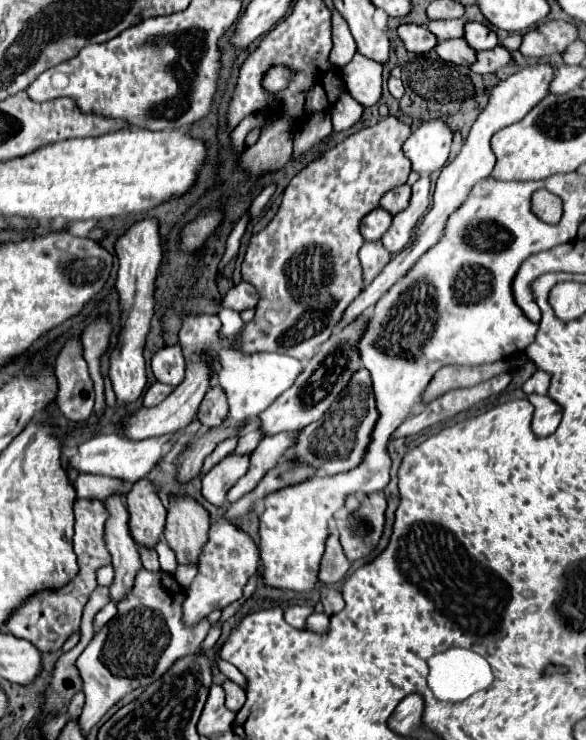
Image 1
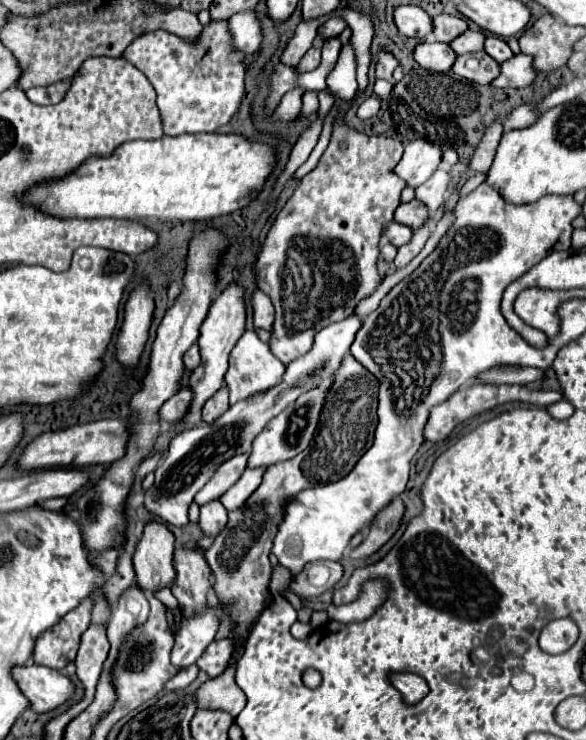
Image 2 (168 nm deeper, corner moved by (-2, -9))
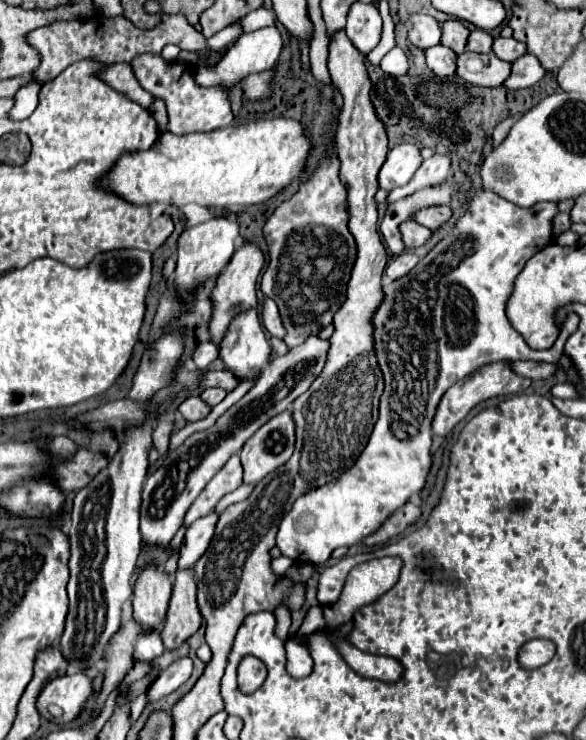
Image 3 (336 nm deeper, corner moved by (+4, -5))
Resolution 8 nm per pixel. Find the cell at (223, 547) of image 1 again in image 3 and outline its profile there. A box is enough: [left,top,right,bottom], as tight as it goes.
[148,657,192,701]

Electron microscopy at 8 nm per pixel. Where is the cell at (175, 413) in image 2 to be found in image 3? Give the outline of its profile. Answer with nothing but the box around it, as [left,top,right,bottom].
[178,397,210,421]

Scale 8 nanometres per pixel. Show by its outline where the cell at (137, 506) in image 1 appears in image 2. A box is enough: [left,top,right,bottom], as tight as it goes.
[134,521,176,593]

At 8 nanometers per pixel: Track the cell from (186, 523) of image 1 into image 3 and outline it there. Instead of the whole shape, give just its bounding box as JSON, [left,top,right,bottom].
[162,571,202,649]

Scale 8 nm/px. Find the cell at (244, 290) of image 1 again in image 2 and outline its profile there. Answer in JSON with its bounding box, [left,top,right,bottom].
[252,291,274,331]

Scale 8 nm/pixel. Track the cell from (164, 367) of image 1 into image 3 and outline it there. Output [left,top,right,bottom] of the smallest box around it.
[192,343,218,369]

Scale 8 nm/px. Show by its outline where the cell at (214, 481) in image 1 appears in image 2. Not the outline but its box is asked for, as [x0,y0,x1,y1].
[200,501,228,537]

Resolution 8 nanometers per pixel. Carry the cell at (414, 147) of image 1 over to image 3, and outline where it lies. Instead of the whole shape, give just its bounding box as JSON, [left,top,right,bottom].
[378,143,424,191]

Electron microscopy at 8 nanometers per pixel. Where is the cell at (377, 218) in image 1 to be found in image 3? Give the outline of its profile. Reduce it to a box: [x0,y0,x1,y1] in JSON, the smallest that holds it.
[400,219,432,249]

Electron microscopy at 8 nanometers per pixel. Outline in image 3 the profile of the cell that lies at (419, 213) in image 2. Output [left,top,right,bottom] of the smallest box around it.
[412,205,452,229]

